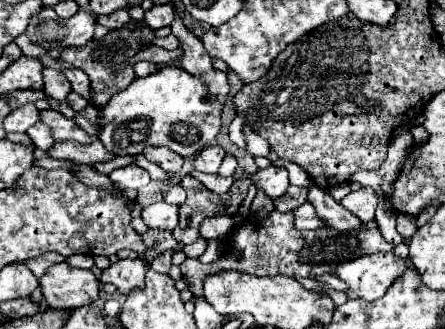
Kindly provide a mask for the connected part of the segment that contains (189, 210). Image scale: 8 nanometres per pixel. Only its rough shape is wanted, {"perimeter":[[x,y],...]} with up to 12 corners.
{"perimeter":[[192,176],[180,206],[180,228],[200,228],[202,220],[234,214],[250,180],[238,180],[228,194],[214,194]]}

